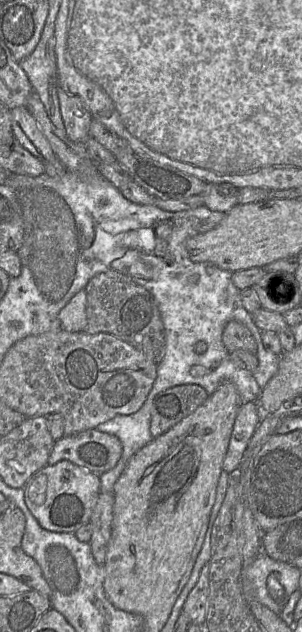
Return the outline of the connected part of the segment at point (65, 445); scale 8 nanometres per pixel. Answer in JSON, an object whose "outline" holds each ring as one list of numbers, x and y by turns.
{"outline":[[88,429,54,442,48,464,70,461,83,470,101,475,113,469,122,456,122,444,115,435]]}

